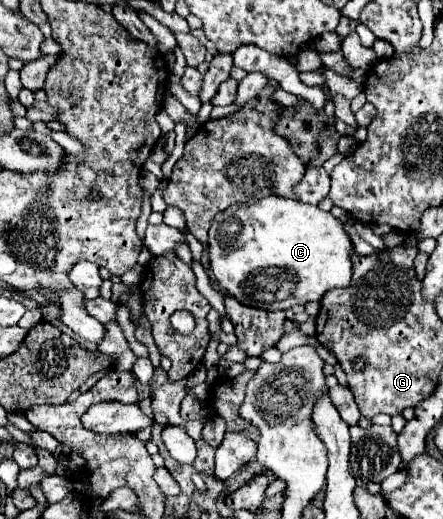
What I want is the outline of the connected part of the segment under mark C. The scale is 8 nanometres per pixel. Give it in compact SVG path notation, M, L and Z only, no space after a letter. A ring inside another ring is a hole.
M268 196L252 204L234 204L218 212L208 228L210 270L218 286L238 302L260 310L286 310L296 304L318 302L326 290L344 288L352 278L352 244L342 222L318 206L284 196Z

